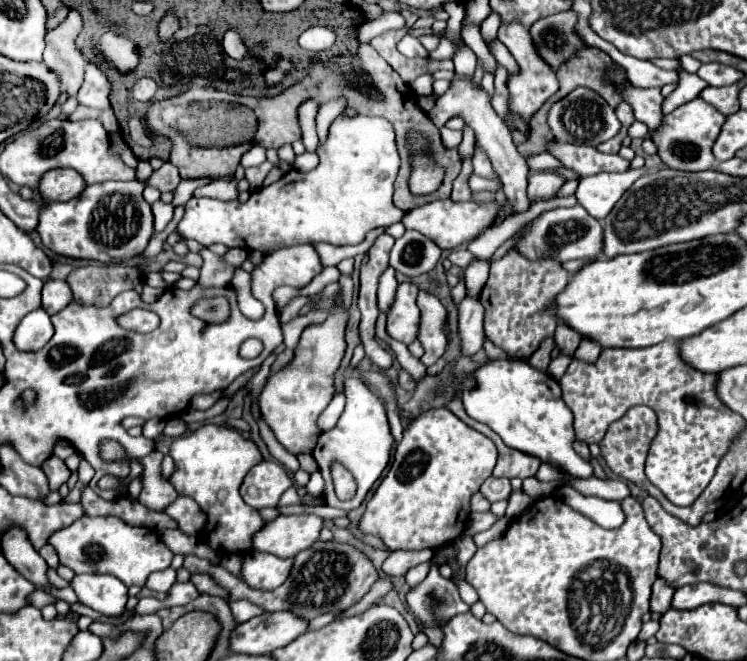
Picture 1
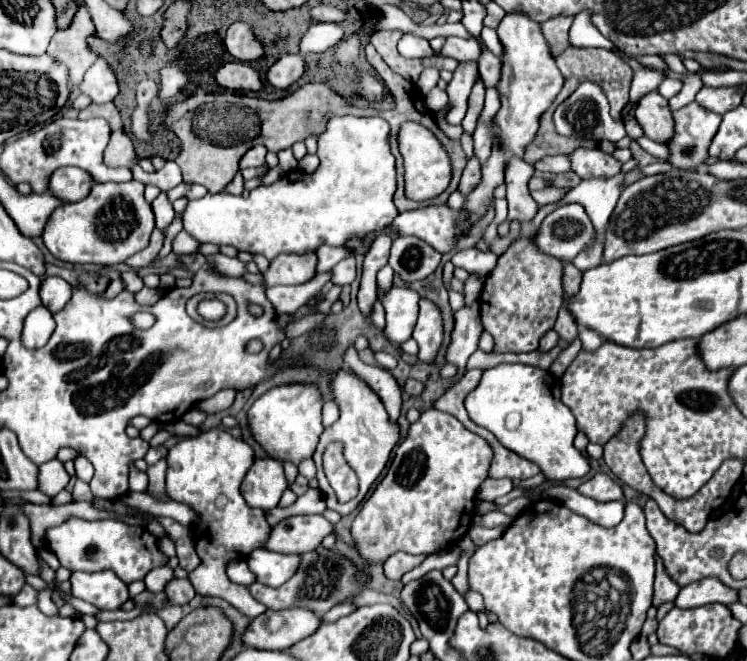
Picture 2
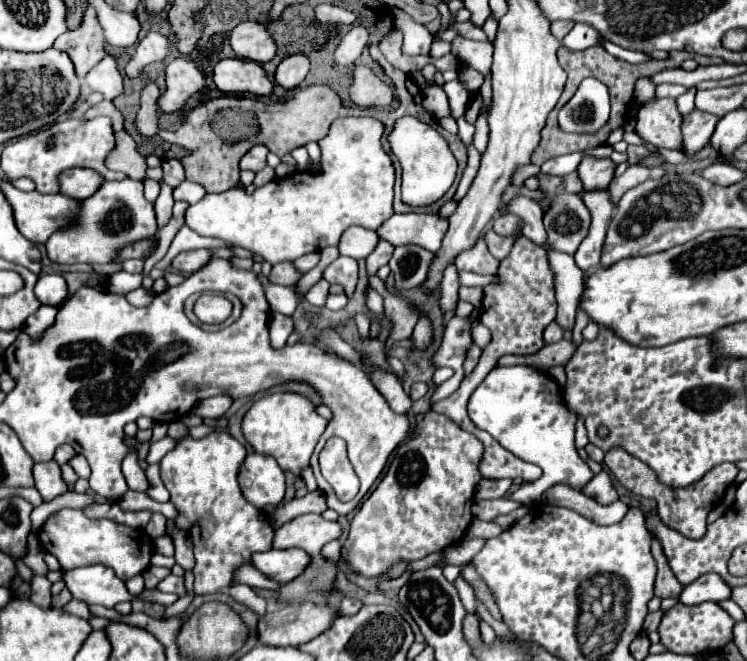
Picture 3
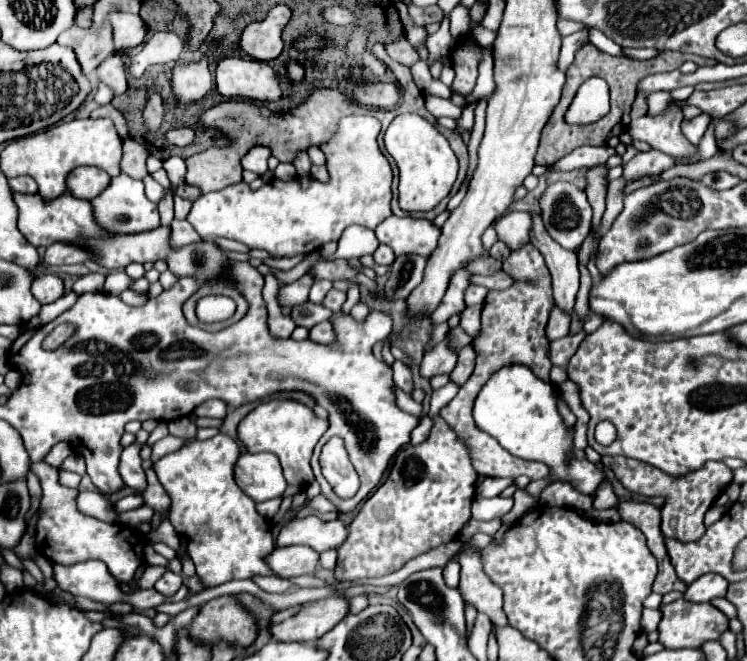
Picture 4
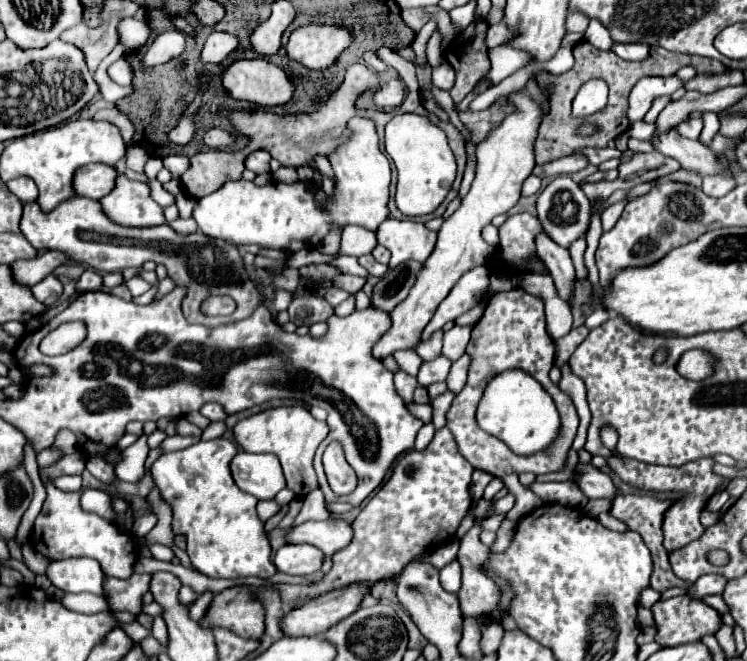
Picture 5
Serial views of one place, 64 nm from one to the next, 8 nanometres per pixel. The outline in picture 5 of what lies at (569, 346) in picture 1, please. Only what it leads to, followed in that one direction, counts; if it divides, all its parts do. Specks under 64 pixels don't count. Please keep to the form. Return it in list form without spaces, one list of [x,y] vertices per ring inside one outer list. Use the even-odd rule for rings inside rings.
[[[540,232],[536,236],[536,254],[546,264],[558,296],[564,302],[570,302],[570,296],[574,294],[574,288],[576,288],[576,270],[574,270],[570,252],[558,246],[556,242],[552,242],[552,238],[548,238],[546,232]]]

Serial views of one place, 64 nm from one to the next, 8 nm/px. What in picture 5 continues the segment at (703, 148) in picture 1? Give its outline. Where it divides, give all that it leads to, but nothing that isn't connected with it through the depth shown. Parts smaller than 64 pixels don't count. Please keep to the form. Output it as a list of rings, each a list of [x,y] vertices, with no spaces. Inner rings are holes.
[[[688,118],[688,120],[684,120],[684,122],[678,126],[678,132],[680,132],[684,138],[698,140],[698,136],[700,136],[700,132],[702,132],[702,118]]]

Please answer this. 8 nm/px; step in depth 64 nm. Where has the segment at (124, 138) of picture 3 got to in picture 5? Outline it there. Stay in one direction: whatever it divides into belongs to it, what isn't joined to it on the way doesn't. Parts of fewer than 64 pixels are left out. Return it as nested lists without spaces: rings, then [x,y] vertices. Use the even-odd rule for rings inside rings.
[[[130,144],[126,148],[126,166],[132,170],[132,172],[144,172],[144,164],[148,160],[148,152],[144,146],[138,146],[138,144]]]

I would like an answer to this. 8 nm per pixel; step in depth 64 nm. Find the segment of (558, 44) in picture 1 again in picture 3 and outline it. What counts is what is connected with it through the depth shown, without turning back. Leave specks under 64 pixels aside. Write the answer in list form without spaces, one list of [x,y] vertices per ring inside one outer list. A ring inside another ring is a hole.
[[[554,20],[554,22],[550,22],[550,30],[552,30],[552,36],[556,36],[556,38],[564,38],[568,32],[570,32],[570,28],[574,26],[574,22],[572,20]]]

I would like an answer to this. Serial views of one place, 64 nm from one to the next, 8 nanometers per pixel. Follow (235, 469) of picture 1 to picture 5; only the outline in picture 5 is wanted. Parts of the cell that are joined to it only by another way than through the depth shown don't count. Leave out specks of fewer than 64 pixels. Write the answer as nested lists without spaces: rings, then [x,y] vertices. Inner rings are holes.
[[[214,438],[214,440],[200,440],[184,450],[162,454],[150,468],[150,474],[154,478],[154,484],[158,486],[162,498],[172,506],[172,528],[174,534],[182,534],[188,540],[188,556],[194,564],[194,568],[208,576],[208,578],[270,578],[276,574],[274,564],[270,562],[272,548],[270,540],[264,530],[264,522],[256,514],[256,498],[242,492],[230,474],[230,462],[238,454],[238,448],[234,442],[226,438]]]

